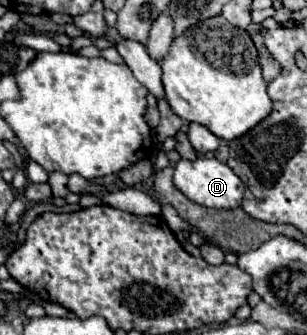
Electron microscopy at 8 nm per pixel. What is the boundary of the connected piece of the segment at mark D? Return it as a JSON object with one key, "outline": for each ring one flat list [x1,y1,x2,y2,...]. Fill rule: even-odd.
{"outline":[[198,158,196,162,180,160,174,166,174,186,192,202,206,208,238,208,244,194,242,180,216,158]]}

